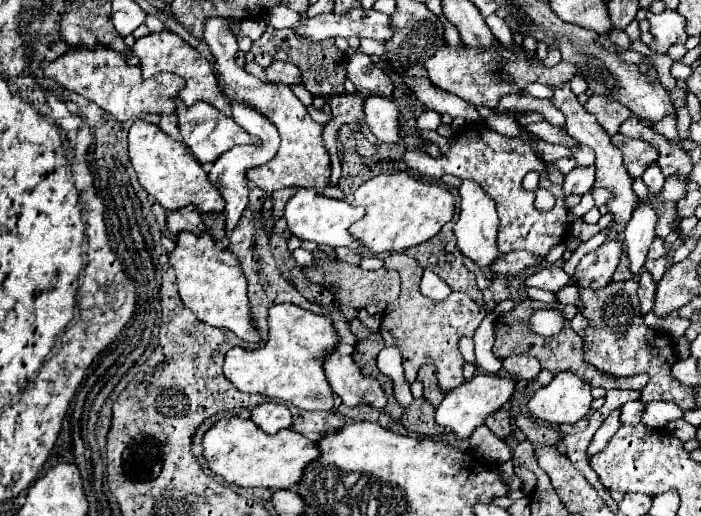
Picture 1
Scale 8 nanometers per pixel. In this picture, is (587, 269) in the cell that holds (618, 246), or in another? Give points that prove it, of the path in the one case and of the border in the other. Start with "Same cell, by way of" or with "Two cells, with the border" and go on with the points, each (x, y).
Same cell, by way of (607, 268)

